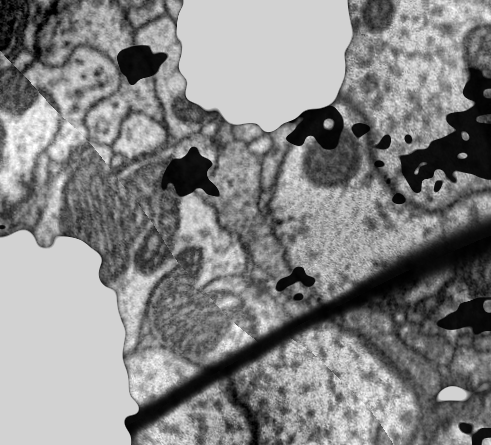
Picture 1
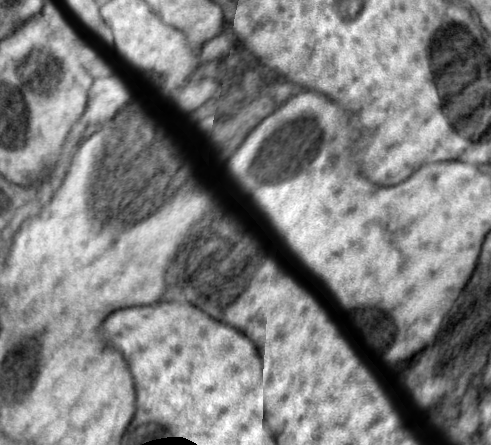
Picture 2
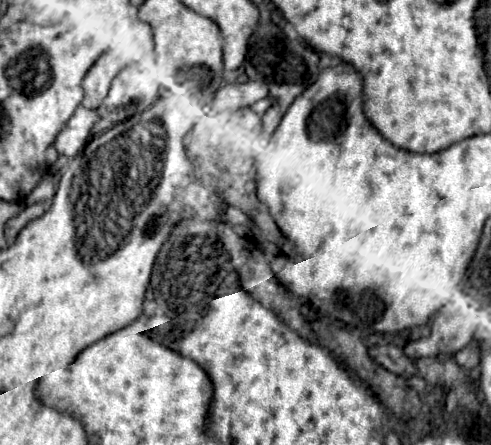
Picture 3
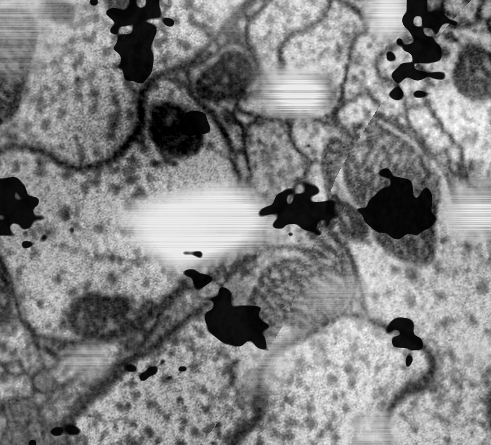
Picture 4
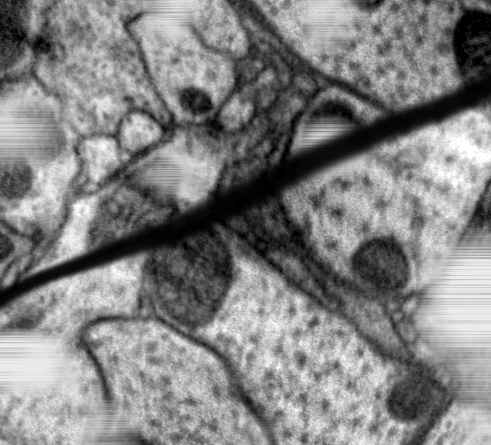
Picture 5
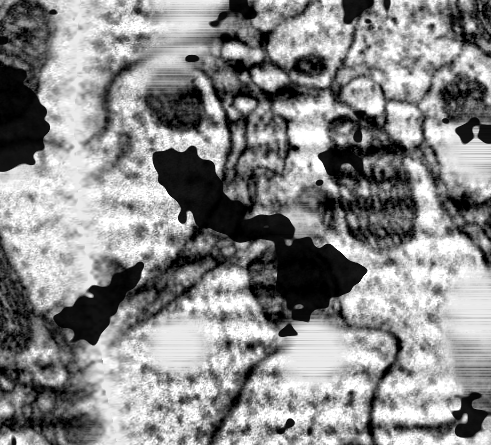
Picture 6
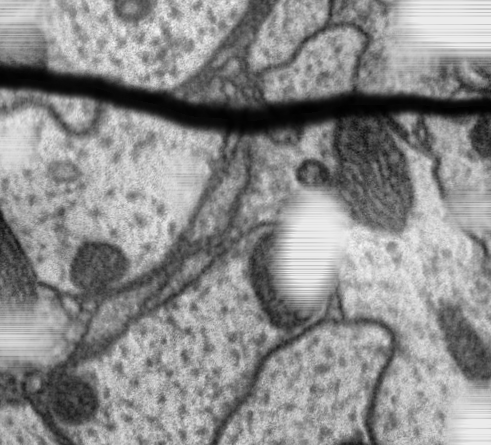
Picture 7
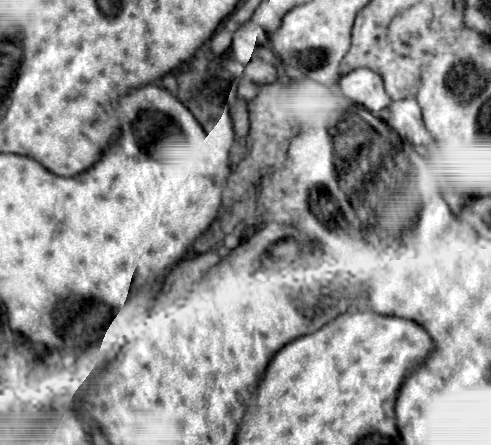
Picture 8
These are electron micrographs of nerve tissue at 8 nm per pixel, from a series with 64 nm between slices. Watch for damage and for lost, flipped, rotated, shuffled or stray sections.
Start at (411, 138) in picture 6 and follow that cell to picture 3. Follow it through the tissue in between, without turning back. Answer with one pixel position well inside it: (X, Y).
(75, 135)

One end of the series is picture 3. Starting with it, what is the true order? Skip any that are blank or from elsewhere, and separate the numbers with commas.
3, 4, 1, 8, 2, 6, 5, 7

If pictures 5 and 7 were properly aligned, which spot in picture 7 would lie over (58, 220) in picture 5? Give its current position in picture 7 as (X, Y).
(445, 182)

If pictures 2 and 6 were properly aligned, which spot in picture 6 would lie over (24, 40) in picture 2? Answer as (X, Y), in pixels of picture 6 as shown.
(480, 60)

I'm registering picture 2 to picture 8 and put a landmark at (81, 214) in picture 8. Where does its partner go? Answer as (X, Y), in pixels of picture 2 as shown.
(368, 227)

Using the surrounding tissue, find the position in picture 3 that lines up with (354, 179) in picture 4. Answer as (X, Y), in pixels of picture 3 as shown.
(154, 181)

